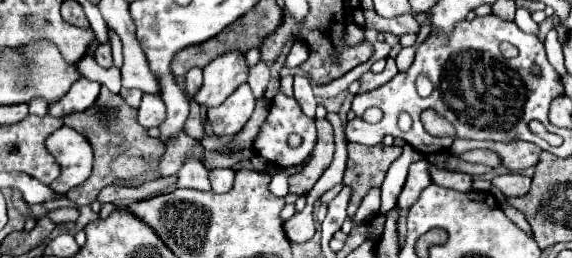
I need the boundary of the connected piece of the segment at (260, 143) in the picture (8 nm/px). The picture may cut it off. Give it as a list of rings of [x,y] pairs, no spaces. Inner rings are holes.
[[[277,90],[275,98],[271,100],[269,116],[267,116],[267,120],[263,122],[259,134],[257,134],[255,142],[253,142],[255,152],[257,152],[259,156],[267,158],[269,162],[277,164],[277,166],[295,166],[295,164],[301,164],[301,162],[309,156],[309,152],[311,152],[313,146],[315,146],[315,140],[317,140],[315,120],[309,118],[309,116],[305,116],[305,114],[301,112],[301,108],[299,108],[299,104],[297,104],[295,98],[285,96],[283,90]],[[291,134],[299,134],[299,136],[303,138],[297,148],[289,146],[289,142],[287,142],[287,138],[289,138]]]

